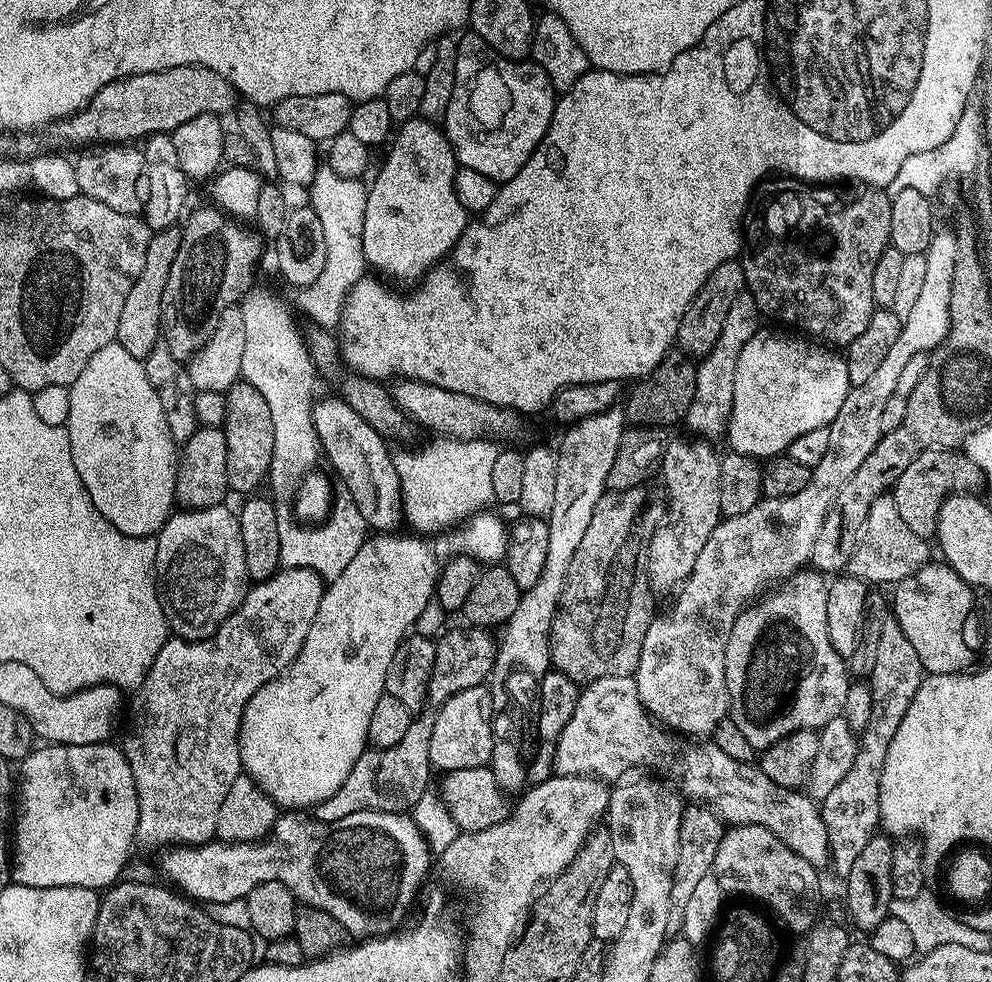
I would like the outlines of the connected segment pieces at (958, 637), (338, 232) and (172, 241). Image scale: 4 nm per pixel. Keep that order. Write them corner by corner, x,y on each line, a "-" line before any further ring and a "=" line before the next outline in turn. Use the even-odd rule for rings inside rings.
947,562
939,563
923,564
918,571
895,585
896,600
894,596
890,608
894,613
895,621
902,626
906,638
910,638
910,642
913,643
914,650
918,650
918,658
922,662
925,673
950,674
951,672
963,672
973,667
973,645
963,636
963,628
966,616
971,610
974,589
=
327,166
321,167
310,185
310,207
322,222
322,234
326,234
326,266
318,274
318,282
303,289
304,308
310,315
319,312
338,314
344,308
344,297
349,289
365,275
366,261
362,250
362,222
366,214
368,190
363,179
347,180
334,174
=
176,226
153,231
150,246
146,246
146,266
142,266
142,274
138,274
134,286
130,286
130,294
126,294
126,302
122,306
122,318
118,318
115,343
120,344
122,350
134,354
134,358
141,362
148,358
156,344
162,340
162,290
166,290
166,278
170,278
174,254
178,254
180,234
181,229

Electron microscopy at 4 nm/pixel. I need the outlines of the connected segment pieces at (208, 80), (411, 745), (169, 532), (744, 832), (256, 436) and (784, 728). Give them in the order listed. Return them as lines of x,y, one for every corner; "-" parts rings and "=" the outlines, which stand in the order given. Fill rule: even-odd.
201,64
174,66
157,72
126,76
122,80
115,80
102,86
102,90
94,94
94,98
85,108
59,121
58,128
68,140
98,139
100,140
98,142
136,142
139,136
147,138
157,134
170,134
178,126
182,126
182,122
190,122
190,118
198,118
198,114
223,117
224,112
231,113
233,107
234,89
229,80
222,78
222,74
=
420,718
413,719
410,730
406,730
402,742
398,742
398,746
390,746
389,748
373,748
369,747
358,758
358,762
354,762
354,770
350,770
350,774
346,778
346,782
342,782
342,786
330,798
326,798
321,804
315,805
315,819
322,822
334,822
338,818
346,818
346,814
354,814
358,810
378,810
379,812
402,812
407,813
416,807
418,798
422,798
424,792
429,791
430,784
428,779
434,775
432,760
430,759
430,738
431,731
426,730
426,724
420,721
=
219,504
213,508
197,508
195,510
180,510
168,517
164,527
156,536
156,582
160,593
160,603
164,605
164,617
168,619
169,629
181,640
209,640
220,629
222,622
237,606
244,601
244,593
250,587
248,571
246,570
246,554
242,550
242,534
240,533
240,518
228,506
=
738,824
729,827
722,842
718,842
718,854
714,854
712,872
715,873
724,894
737,892
740,896
753,896
769,904
784,919
792,932
807,934
816,927
820,912
821,873
806,858
794,854
786,842
782,842
766,826
=
247,382
231,384
227,392
224,393
224,401
226,402
226,414
224,415
222,427
224,429
224,437
226,438
226,450
228,451
226,454
226,478
228,479
228,486
233,493
248,492
244,494
252,494
259,489
256,487
258,487
260,483
265,483
265,481
268,480
268,472
272,469
272,455
274,454
274,422
270,422
270,409
266,407
266,398
262,398
262,394
258,394
258,390
=
808,571
793,572
783,582
777,583
771,590
765,591
755,602
749,603
744,611
738,614
734,626
728,632
728,641
726,642
726,690
730,701
730,719
736,723
738,730
742,730
746,742
750,742
750,746
754,750
766,749
774,742
781,740
783,736
789,736
791,732
797,732
803,728
819,730
824,727
826,722
830,722
835,716
841,715
846,706
846,690
850,683
850,673
845,657
840,656
838,650
832,645
826,624
826,598
828,597
829,581
819,571

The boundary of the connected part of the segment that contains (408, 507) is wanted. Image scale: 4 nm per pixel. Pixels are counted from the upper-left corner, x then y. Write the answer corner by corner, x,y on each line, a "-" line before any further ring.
436,438
433,444
420,448
417,452
396,452
394,459
400,493
404,503
404,518
413,533
444,532
455,524
471,521
472,517
485,511
493,503
493,465
501,449
491,440
454,440

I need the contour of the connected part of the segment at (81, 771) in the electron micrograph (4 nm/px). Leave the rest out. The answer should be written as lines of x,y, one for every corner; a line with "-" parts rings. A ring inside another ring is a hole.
112,742
92,745
49,743
40,747
29,752
18,764
20,817
14,820
11,883
35,888
82,886
107,889
121,879
130,863
128,855
132,852
132,844
137,843
138,794
128,759

